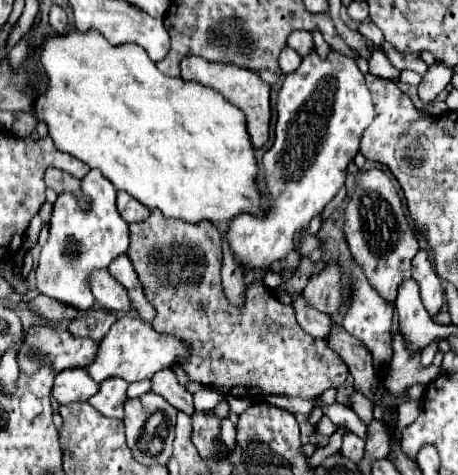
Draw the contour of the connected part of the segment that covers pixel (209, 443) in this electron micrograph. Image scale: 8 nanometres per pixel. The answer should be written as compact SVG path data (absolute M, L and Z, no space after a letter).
M195 413L191 439L201 457L213 459L217 455L215 445L213 445L215 437L219 437L219 417L213 417L209 413Z

